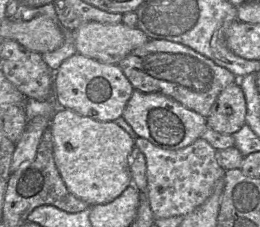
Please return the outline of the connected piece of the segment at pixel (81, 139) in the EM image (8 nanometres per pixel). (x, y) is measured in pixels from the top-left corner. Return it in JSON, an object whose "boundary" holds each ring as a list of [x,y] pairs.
{"boundary":[[[58,107],[50,118],[55,165],[70,193],[90,206],[109,203],[133,184],[130,159],[134,139],[114,121],[102,122],[79,115],[70,109]]]}

